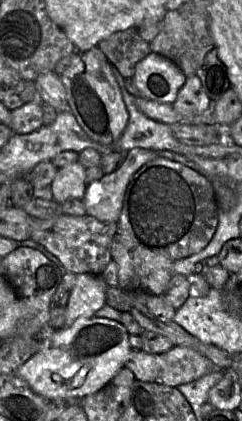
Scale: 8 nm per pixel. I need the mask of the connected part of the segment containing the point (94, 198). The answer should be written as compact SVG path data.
M134 148L128 151L115 171L87 185L82 199L86 215L102 222L118 223L130 180L141 167L157 157L160 156L154 150Z

